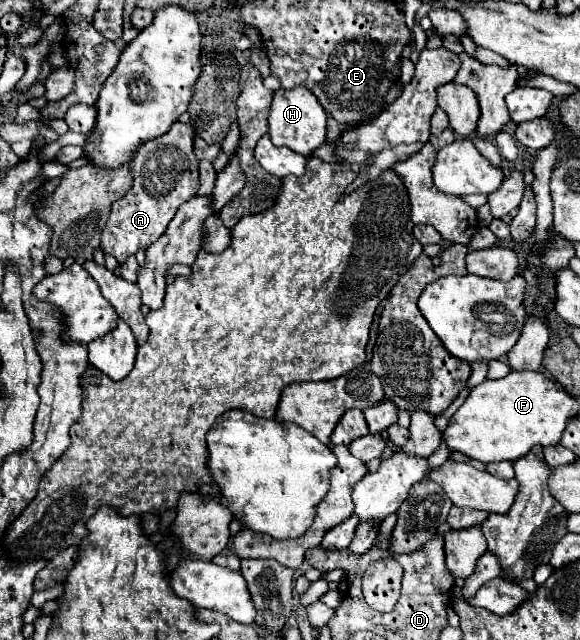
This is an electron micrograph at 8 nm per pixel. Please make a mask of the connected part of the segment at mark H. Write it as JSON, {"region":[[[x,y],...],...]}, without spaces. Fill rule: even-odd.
{"region":[[[296,86],[292,90],[280,88],[274,92],[274,102],[270,106],[268,134],[270,134],[274,146],[286,146],[286,148],[310,158],[312,152],[316,148],[320,148],[326,140],[326,112],[320,106],[320,102],[316,100],[316,96],[312,96],[312,92],[308,92],[308,88],[304,88],[304,86]]]}

